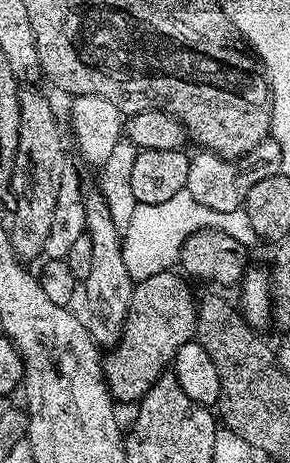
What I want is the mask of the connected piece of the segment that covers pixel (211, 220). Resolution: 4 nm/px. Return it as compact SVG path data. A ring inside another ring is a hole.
M184 188L177 192L177 196L161 204L136 204L133 208L131 223L121 234L123 259L129 276L140 282L162 270L171 270L178 263L181 244L185 244L185 240L198 230L220 230L248 248L260 241L257 232L253 232L253 224L249 224L246 209L217 212L213 208L205 208L205 204L197 204L197 200L193 200L191 193Z

